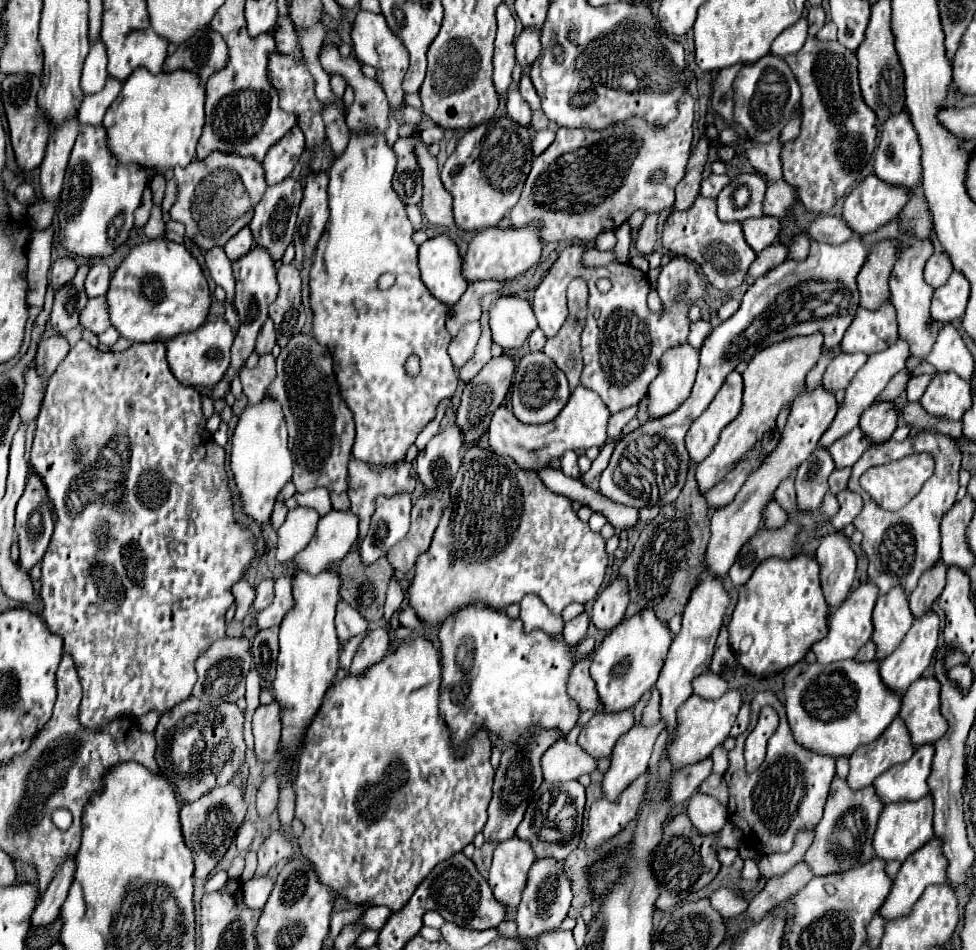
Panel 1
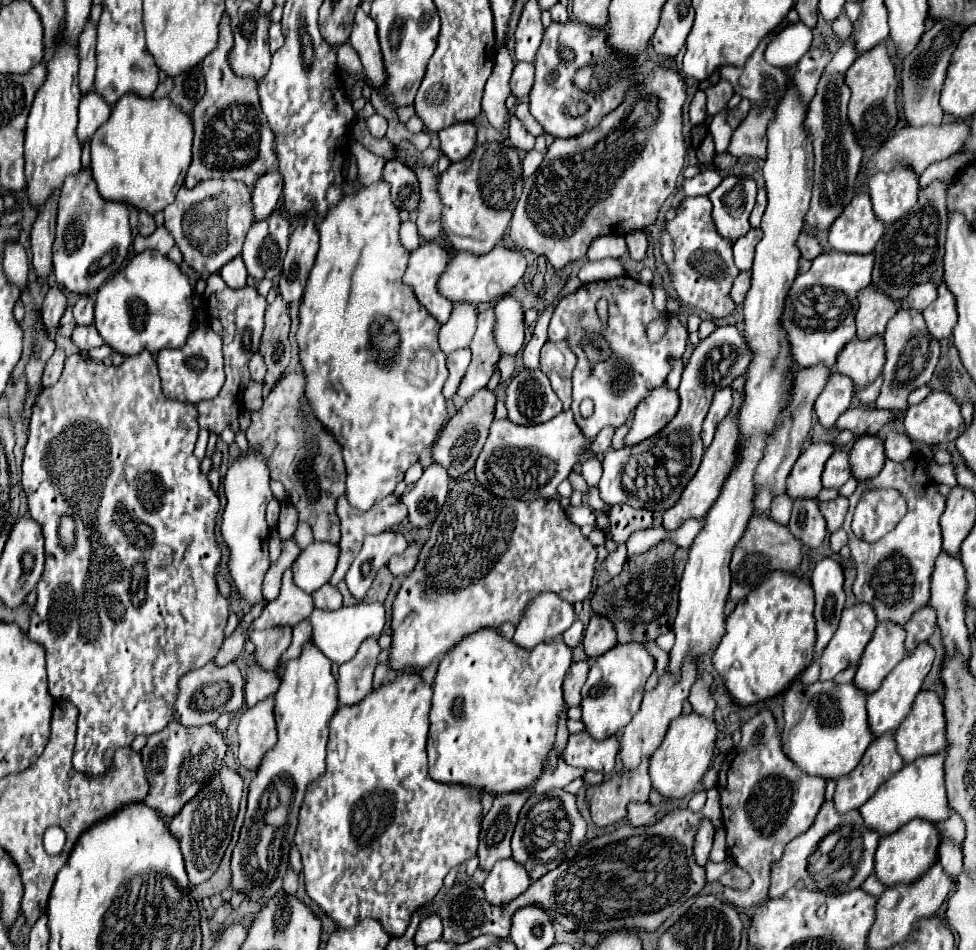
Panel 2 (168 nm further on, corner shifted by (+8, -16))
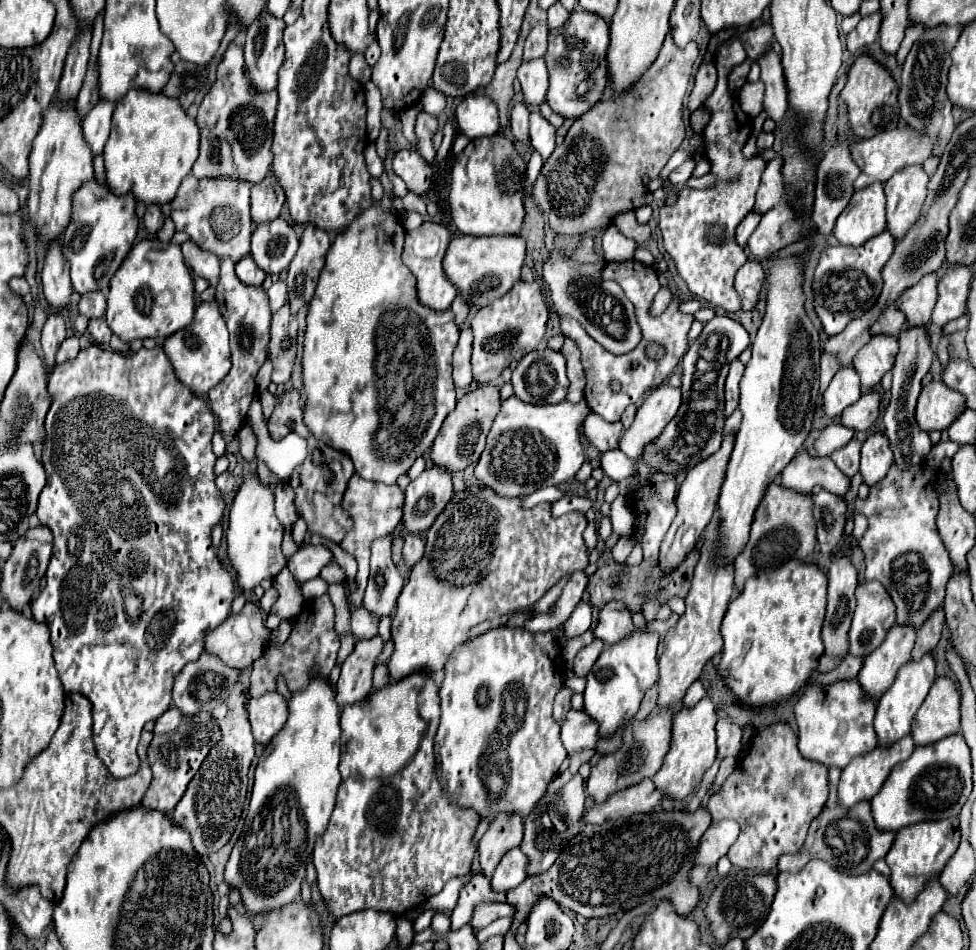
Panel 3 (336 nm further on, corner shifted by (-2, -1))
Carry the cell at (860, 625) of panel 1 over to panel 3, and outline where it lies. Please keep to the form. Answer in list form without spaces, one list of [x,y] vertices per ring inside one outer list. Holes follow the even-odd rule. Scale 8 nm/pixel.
[[[867,581],[857,587],[857,609],[849,631],[849,655],[867,657],[887,637],[895,625],[895,605],[879,581]]]

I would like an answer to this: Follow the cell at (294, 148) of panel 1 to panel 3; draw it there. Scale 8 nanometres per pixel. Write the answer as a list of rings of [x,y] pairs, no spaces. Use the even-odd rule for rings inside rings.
[[[269,173],[261,183],[251,187],[251,217],[255,223],[265,223],[279,217],[283,203],[285,193],[273,173]]]

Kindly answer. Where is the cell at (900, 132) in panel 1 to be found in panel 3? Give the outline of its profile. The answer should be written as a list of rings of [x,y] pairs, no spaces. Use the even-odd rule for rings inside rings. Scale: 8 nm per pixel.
[[[921,165],[897,171],[885,183],[887,195],[887,231],[899,241],[919,219],[919,209],[927,197],[929,177]]]

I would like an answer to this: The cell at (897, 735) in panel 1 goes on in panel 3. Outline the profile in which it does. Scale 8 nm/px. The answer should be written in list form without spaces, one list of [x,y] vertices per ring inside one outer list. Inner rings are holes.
[[[907,735],[907,737],[903,737],[901,741],[897,741],[895,745],[891,745],[891,747],[875,747],[873,751],[855,757],[855,759],[841,771],[841,779],[839,779],[839,785],[837,785],[837,797],[839,797],[837,803],[849,809],[851,805],[855,805],[855,803],[859,803],[859,801],[869,801],[869,799],[879,791],[879,787],[883,787],[883,781],[889,777],[891,769],[893,769],[897,763],[905,761],[905,759],[913,753],[913,749],[915,749],[913,737]]]

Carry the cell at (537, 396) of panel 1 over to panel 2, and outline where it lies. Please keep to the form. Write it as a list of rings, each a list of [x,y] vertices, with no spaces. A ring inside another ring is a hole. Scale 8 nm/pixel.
[[[519,370],[505,394],[509,420],[521,426],[549,422],[561,412],[561,400],[541,370]]]

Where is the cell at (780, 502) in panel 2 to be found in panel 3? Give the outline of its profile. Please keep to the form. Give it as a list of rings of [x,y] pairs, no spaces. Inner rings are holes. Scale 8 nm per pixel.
[[[805,449],[799,451],[795,455],[795,459],[783,469],[781,473],[781,483],[787,485],[789,489],[795,489],[799,493],[811,493],[813,487],[817,483],[821,483],[825,487],[825,491],[831,491],[831,493],[837,493],[841,497],[845,497],[845,493],[849,491],[849,479],[843,477],[843,473],[835,467],[835,463],[831,461],[831,457],[813,457],[809,455]]]

